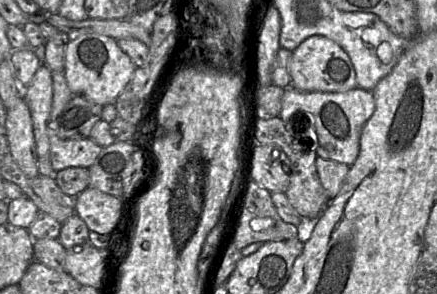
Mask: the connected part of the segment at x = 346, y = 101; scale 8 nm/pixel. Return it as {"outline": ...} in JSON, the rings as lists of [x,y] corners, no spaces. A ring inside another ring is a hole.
{"outline":[[[293,86],[284,88],[279,117],[290,133],[300,123],[300,118],[311,124],[318,137],[317,156],[351,166],[359,154],[360,135],[363,126],[375,111],[371,91],[355,87],[345,92],[305,92]]]}

